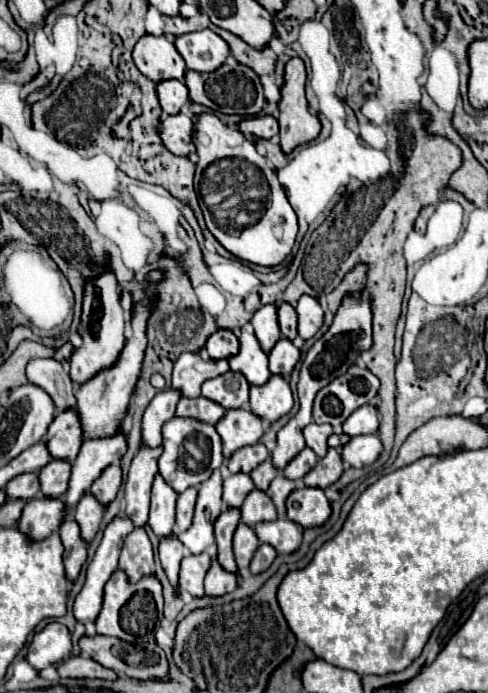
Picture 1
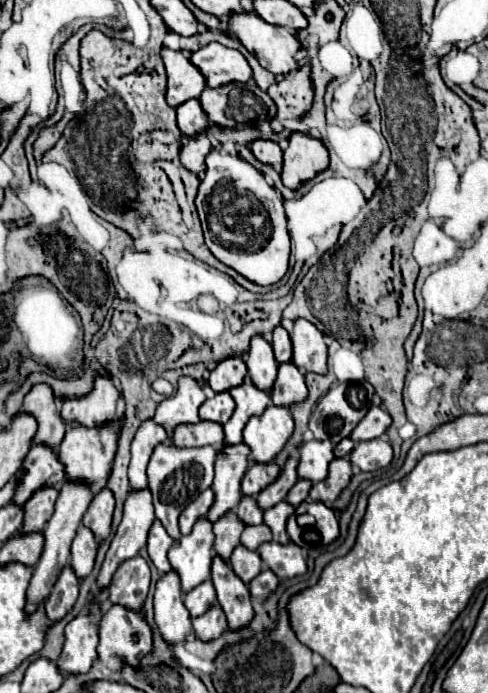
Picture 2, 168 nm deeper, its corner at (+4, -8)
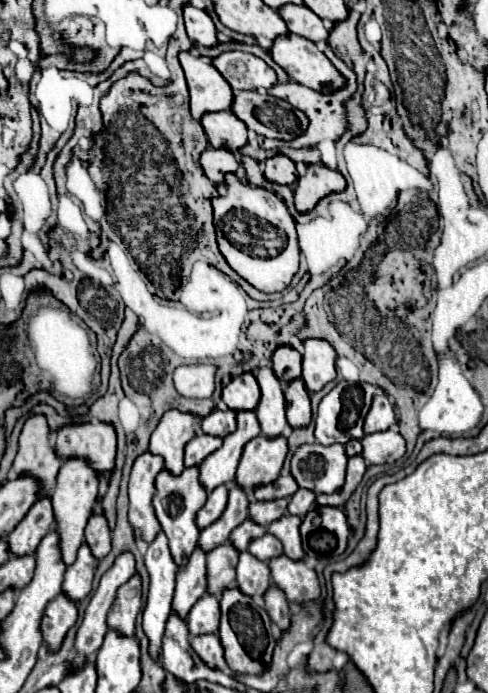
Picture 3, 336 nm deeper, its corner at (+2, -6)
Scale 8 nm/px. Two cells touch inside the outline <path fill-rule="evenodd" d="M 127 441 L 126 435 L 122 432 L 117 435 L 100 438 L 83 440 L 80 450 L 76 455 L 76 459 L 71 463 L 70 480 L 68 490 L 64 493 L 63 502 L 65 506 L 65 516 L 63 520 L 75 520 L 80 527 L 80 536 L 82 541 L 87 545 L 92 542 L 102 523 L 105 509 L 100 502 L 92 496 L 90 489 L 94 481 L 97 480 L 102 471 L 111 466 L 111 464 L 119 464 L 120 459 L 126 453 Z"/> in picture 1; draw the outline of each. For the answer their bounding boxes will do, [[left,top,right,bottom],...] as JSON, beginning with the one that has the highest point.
[[63,432,126,520],[73,493,104,545]]

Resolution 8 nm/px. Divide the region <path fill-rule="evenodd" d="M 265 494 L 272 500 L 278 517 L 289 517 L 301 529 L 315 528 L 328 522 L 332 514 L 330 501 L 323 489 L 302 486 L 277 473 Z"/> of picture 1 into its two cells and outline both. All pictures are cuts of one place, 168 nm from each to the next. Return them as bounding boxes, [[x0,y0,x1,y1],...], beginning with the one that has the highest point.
[[265,473,300,517],[285,485,332,529]]

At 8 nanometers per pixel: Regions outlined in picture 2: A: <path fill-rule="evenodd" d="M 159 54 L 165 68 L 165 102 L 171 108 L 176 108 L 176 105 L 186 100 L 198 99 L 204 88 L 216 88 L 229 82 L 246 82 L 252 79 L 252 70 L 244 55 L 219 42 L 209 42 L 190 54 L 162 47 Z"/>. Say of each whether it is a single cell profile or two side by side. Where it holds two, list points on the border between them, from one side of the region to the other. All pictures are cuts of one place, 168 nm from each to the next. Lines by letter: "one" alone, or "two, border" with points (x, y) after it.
A: two, border (188, 54), (189, 61), (203, 78), (206, 87)

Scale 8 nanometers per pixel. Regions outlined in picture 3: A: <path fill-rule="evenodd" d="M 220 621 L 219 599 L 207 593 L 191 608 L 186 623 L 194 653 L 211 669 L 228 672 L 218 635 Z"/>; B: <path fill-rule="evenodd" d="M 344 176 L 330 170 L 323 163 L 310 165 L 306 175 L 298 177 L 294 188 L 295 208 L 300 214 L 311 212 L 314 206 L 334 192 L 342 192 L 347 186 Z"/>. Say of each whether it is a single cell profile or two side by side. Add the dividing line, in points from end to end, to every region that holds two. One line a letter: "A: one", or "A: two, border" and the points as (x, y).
A: two, border (217, 635), (206, 633), (190, 638)
B: one

